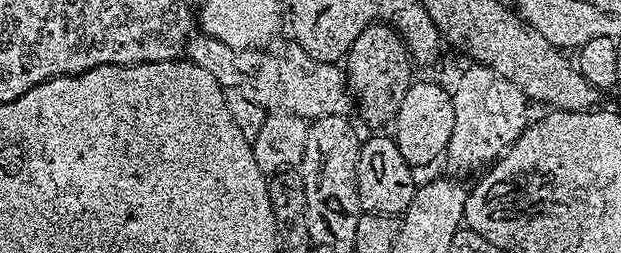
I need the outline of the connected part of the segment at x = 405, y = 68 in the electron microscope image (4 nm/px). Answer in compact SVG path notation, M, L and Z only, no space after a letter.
M375 23L366 28L352 43L350 52L344 58L348 67L348 85L356 98L356 109L370 125L393 122L404 95L410 90L410 65L412 54L401 33L389 23Z

